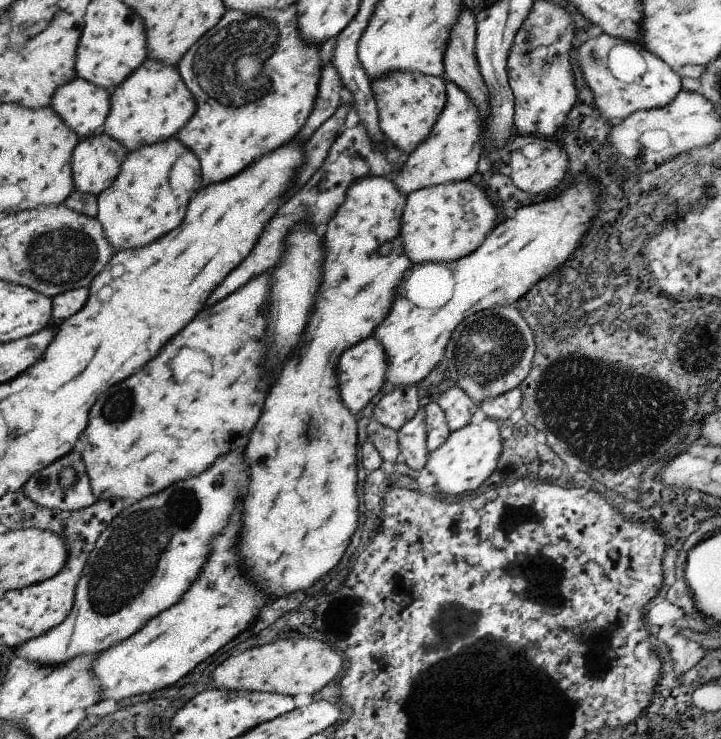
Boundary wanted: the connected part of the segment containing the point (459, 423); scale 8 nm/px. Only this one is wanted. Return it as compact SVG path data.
M453 386L445 392L439 394L437 398L437 406L441 408L441 412L445 414L447 420L447 428L449 432L455 432L459 428L463 428L465 424L471 422L471 416L477 412L477 404L465 396L465 392L461 392L461 388Z

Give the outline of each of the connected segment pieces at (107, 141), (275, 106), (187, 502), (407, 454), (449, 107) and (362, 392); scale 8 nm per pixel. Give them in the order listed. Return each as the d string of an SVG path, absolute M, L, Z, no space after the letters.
M97 134L85 140L79 140L77 152L73 152L73 190L81 194L99 196L105 188L113 186L113 180L121 174L121 166L127 160L127 150L105 134Z
M291 4L283 10L263 14L241 14L229 10L189 52L181 58L177 70L185 88L195 100L195 114L177 132L177 138L185 140L197 156L201 156L201 180L213 184L239 174L245 166L255 162L259 156L287 144L307 120L313 102L317 102L317 80L319 80L319 52L317 44L305 44L297 32L297 8Z
M231 452L229 456L219 456L213 462L213 468L207 468L201 476L193 476L193 480L183 480L181 484L173 484L173 488L165 488L165 492L157 492L139 500L135 504L127 504L125 512L109 524L97 546L89 552L85 568L81 572L81 580L77 580L77 592L73 600L73 612L65 616L65 620L49 632L27 640L19 648L15 648L17 658L25 658L27 662L37 662L41 666L59 666L73 660L77 654L93 656L97 652L105 652L111 644L131 636L137 632L151 616L175 604L181 594L189 588L189 584L197 578L203 568L205 556L209 554L209 542L213 536L227 524L227 518L239 500L239 490L245 484L247 466L241 456Z
M425 402L421 404L421 410L405 428L397 432L397 444L399 444L399 462L405 464L411 472L423 472L427 462L427 448L425 448Z
M451 80L445 82L445 88L449 92L449 104L445 104L445 110L441 112L433 132L425 138L425 142L415 152L411 152L403 160L397 174L391 176L397 190L401 194L405 194L405 198L409 192L417 192L421 188L465 182L479 168L483 168L483 162L481 162L483 126L481 126L479 112L475 108L473 100L469 100L469 94L465 90L461 90L459 86L455 86Z
M365 338L341 356L341 400L349 412L359 414L385 384L385 348L375 338Z

